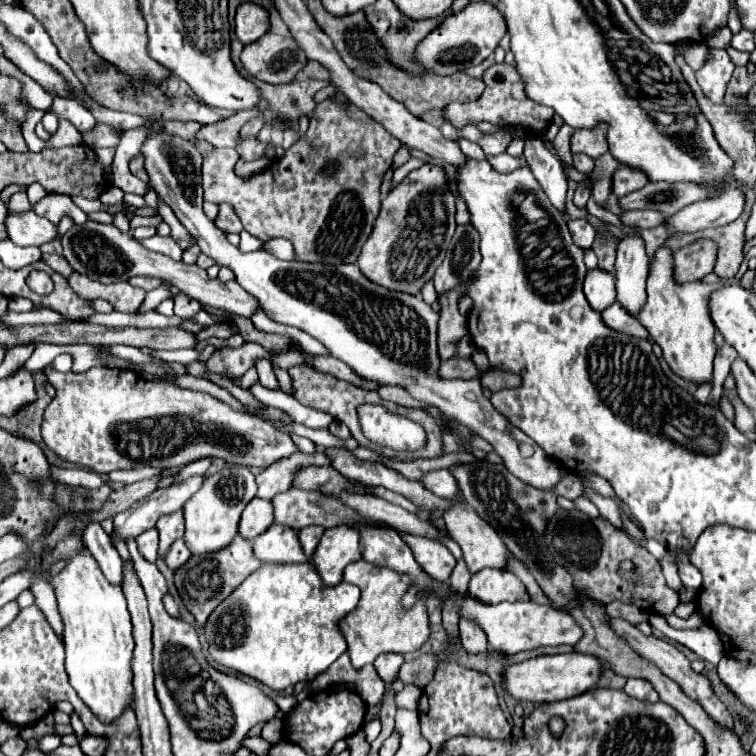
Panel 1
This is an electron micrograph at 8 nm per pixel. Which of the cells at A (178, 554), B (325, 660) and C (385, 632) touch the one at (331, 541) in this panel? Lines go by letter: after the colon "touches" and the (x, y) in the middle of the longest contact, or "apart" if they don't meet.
A: apart
B: touches (321, 578)
C: touches (347, 565)

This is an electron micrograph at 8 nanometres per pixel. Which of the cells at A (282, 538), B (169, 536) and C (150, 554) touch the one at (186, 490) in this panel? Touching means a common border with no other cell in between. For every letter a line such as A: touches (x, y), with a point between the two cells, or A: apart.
A: apart
B: touches (167, 514)
C: touches (145, 530)

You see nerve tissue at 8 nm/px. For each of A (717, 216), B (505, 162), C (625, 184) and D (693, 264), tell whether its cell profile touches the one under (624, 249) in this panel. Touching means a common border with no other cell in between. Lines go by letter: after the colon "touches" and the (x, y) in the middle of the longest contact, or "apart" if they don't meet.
A: apart
B: apart
C: apart
D: apart

